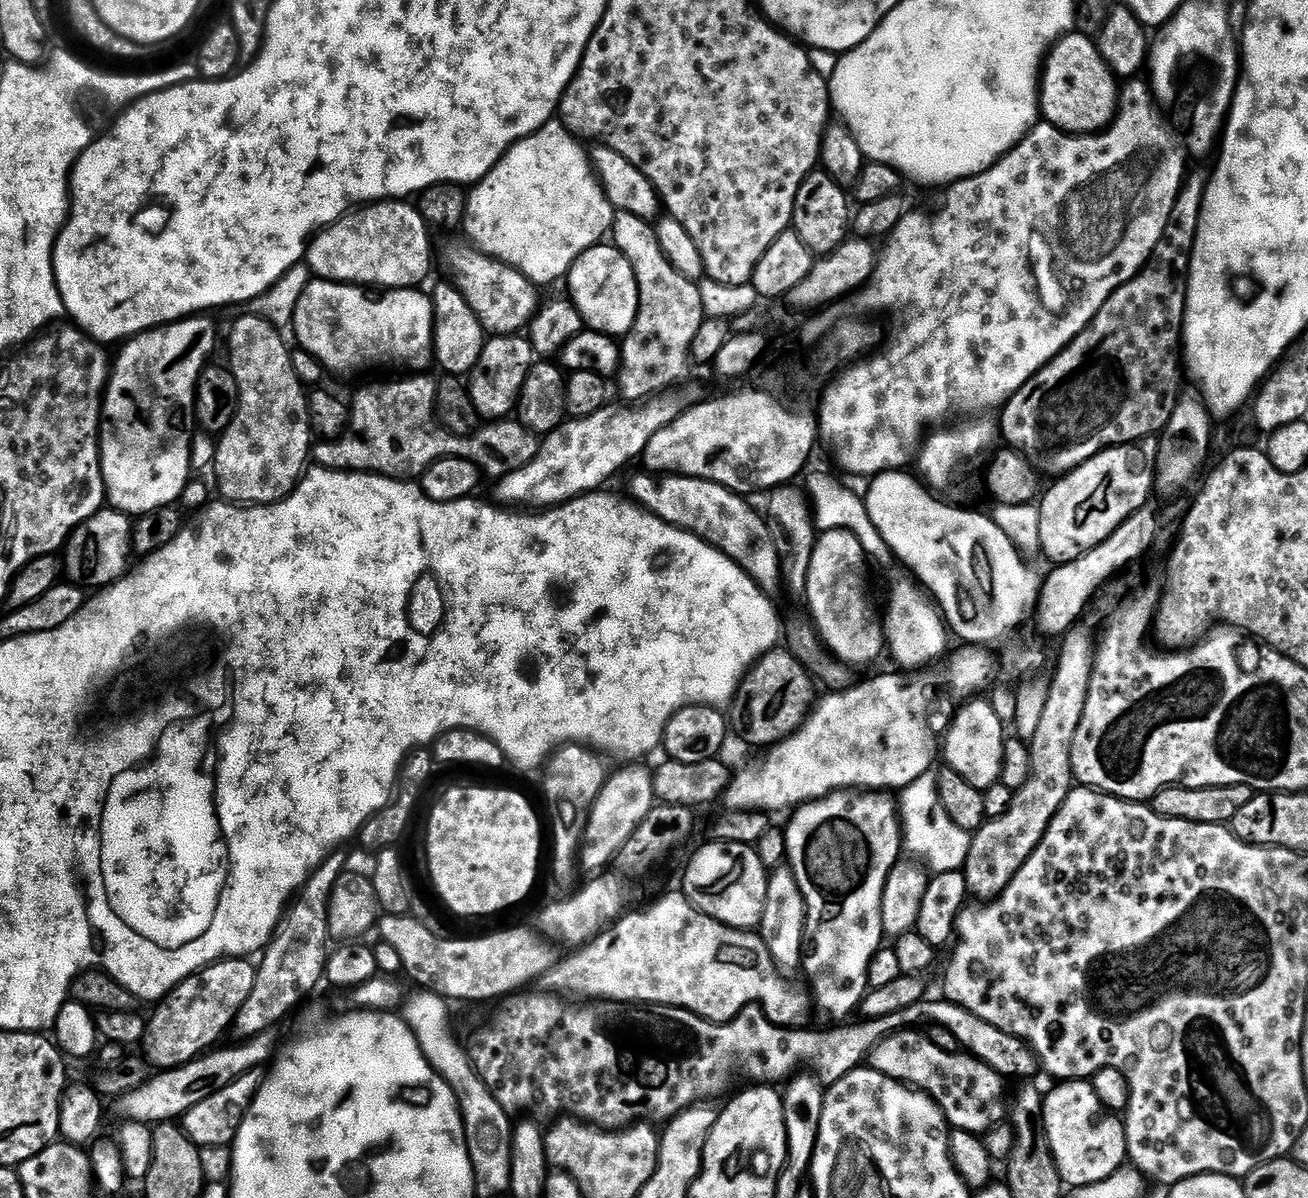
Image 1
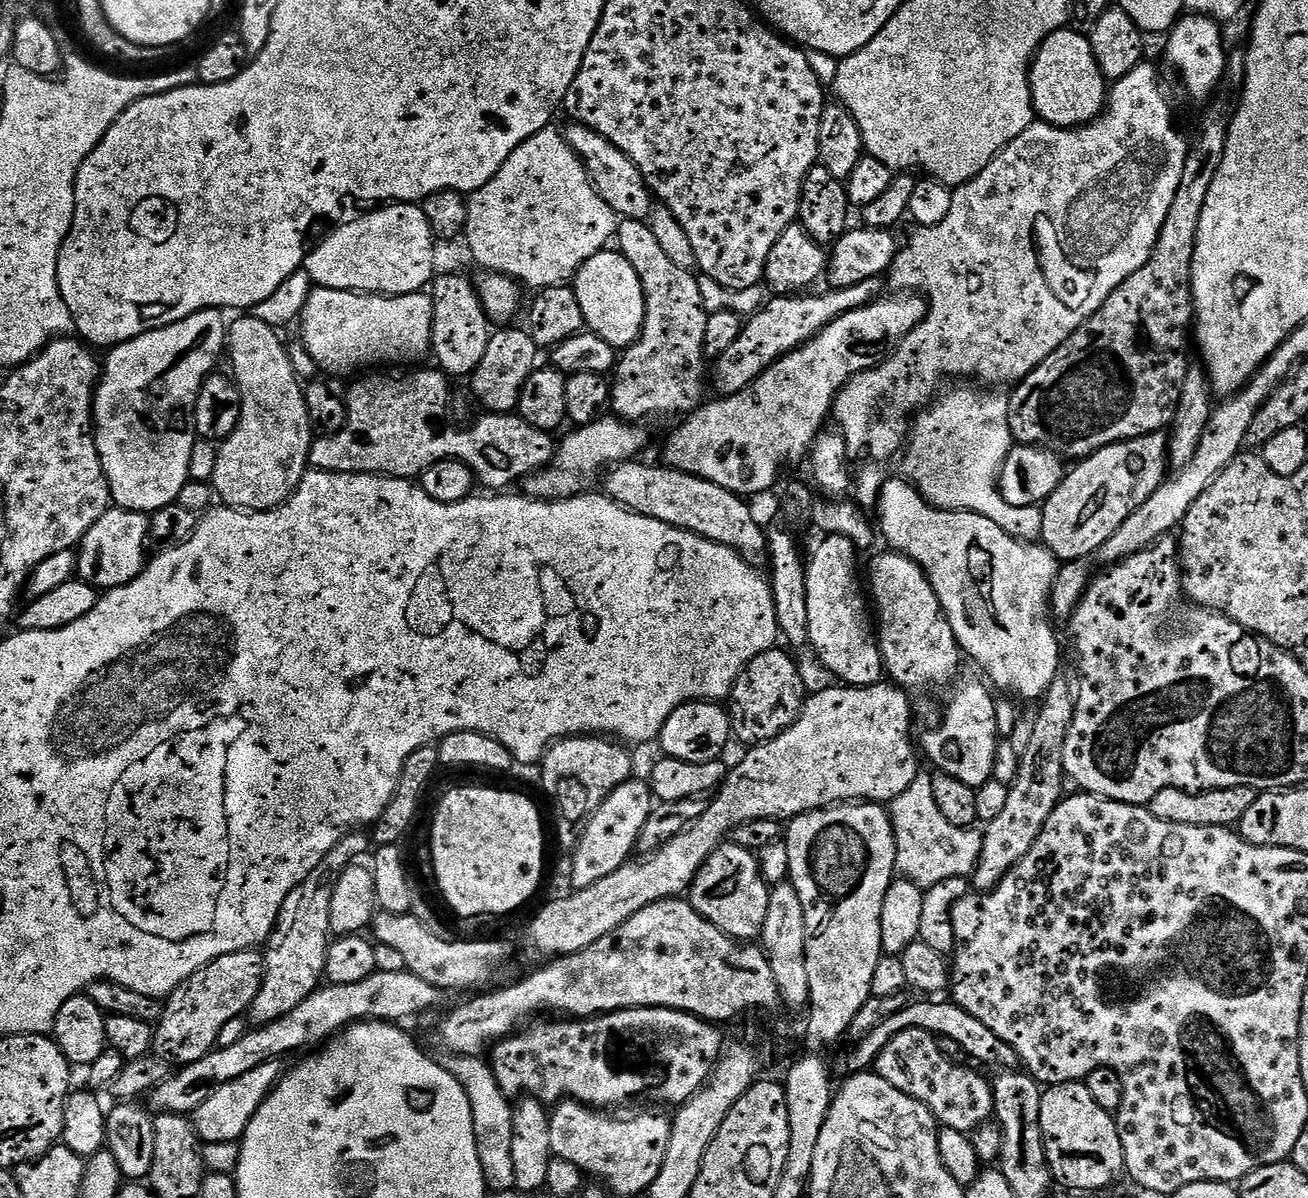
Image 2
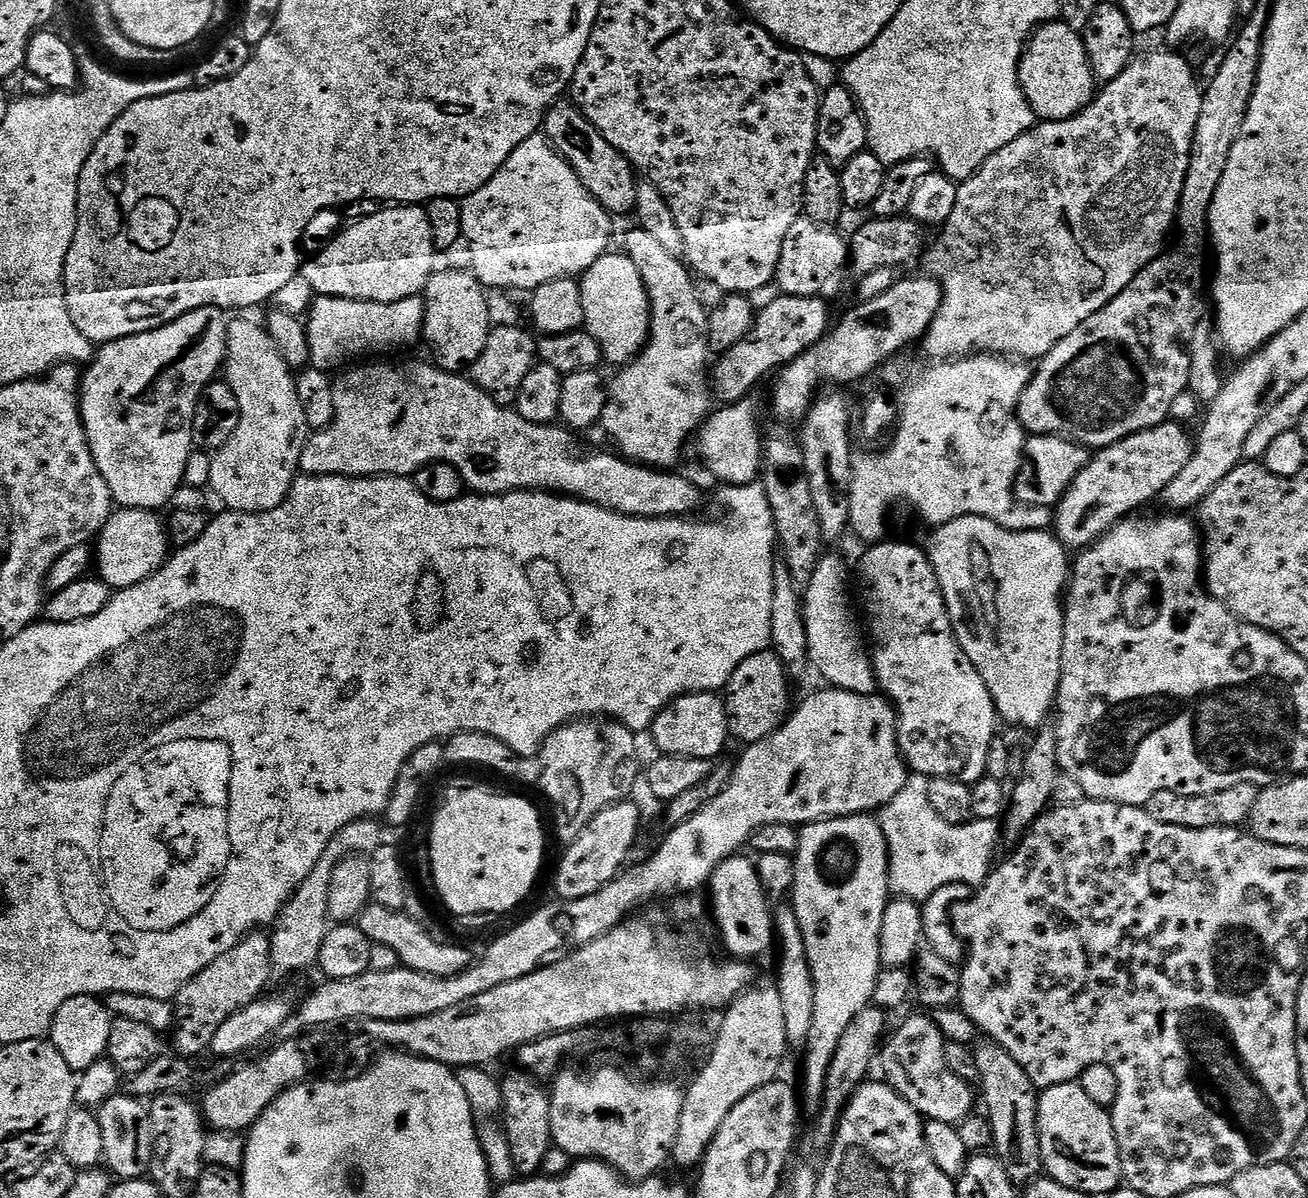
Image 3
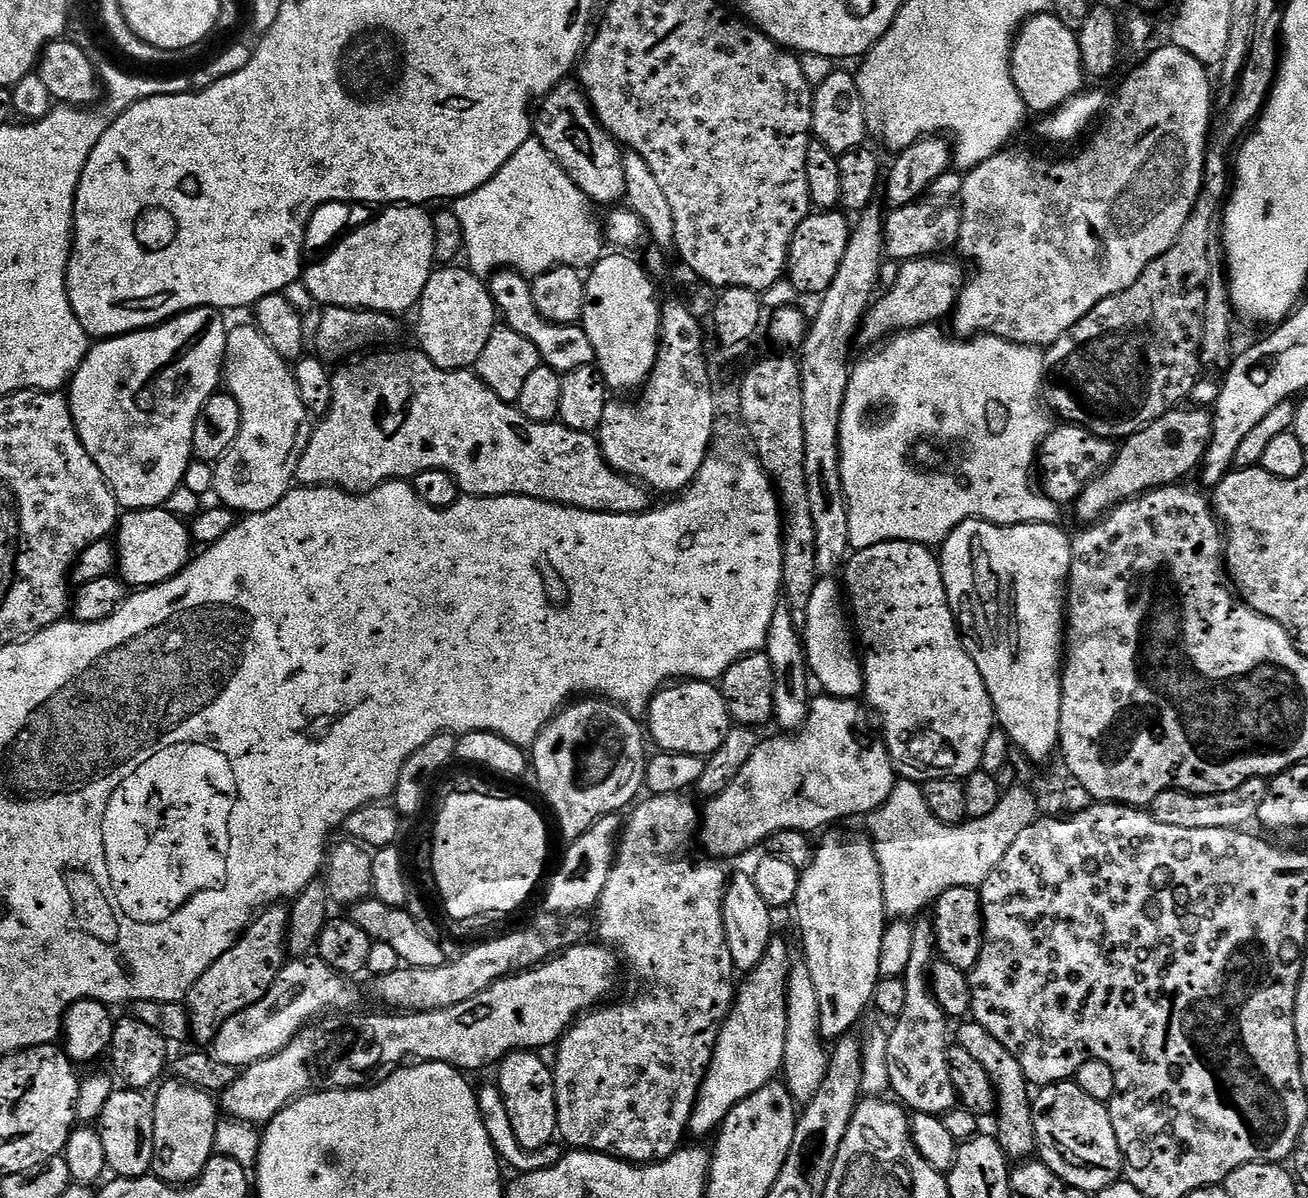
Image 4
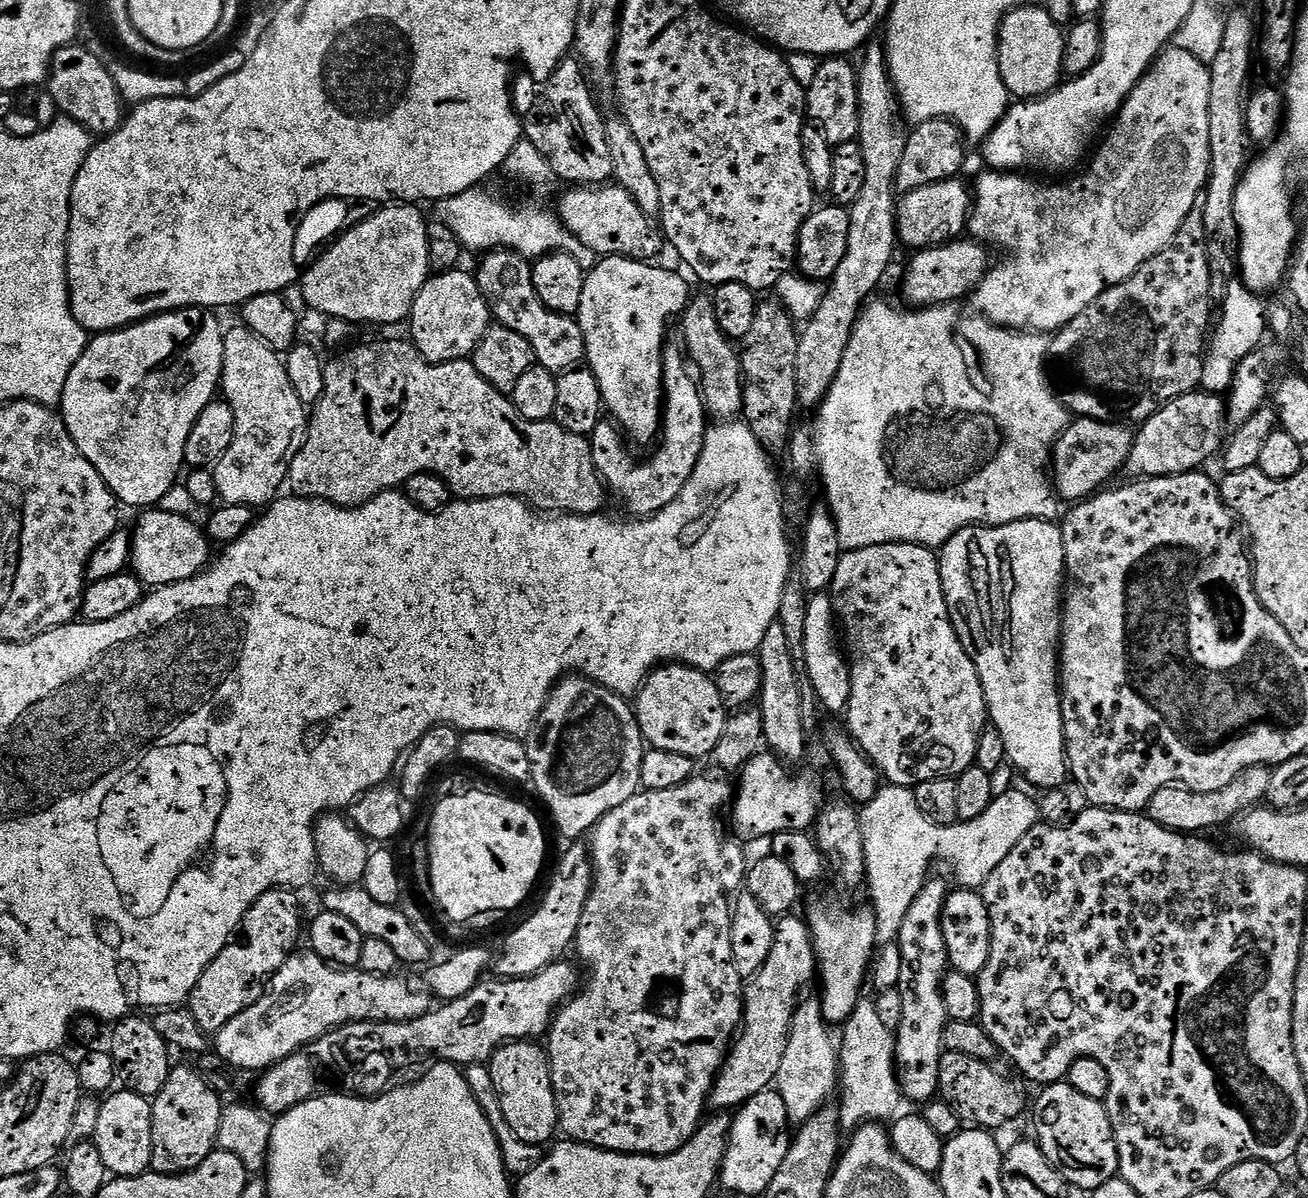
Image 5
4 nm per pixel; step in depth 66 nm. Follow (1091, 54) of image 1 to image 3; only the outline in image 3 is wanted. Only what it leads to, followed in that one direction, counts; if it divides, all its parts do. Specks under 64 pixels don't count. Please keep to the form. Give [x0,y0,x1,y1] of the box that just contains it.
[1020,22,1098,121]

